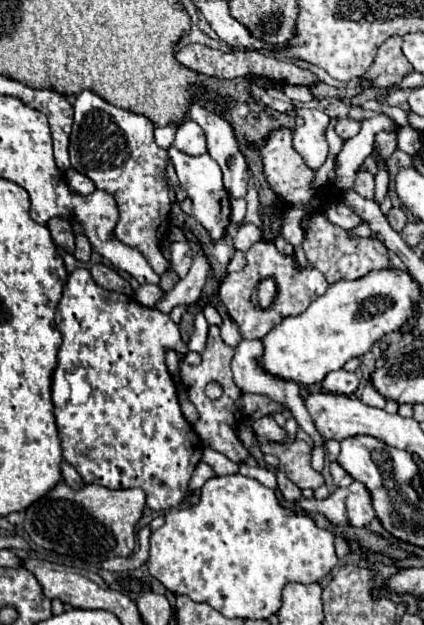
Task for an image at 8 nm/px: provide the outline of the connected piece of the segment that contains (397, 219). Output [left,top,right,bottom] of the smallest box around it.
[386,207,406,231]

